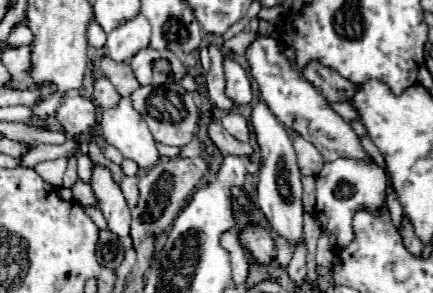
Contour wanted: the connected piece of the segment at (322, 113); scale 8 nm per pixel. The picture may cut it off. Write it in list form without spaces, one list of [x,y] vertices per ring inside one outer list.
[[[258,35],[258,39],[246,51],[250,73],[260,87],[260,99],[270,107],[274,117],[284,127],[308,139],[322,153],[324,161],[334,161],[338,157],[352,157],[352,159],[366,157],[360,139],[352,131],[352,127],[328,107],[326,99],[320,95],[320,91],[316,91],[316,87],[312,87],[312,83],[304,83],[304,79],[298,77],[298,71],[290,65],[290,61],[286,61],[280,55],[280,47],[282,47],[280,41]]]

